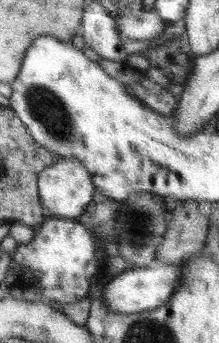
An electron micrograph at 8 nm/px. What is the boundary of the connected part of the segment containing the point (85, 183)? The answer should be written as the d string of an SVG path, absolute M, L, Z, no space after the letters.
M61 157L52 166L46 168L37 180L41 201L46 205L52 216L77 219L96 191L92 174L86 169L84 163L76 158Z

